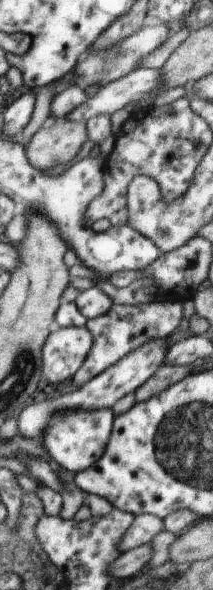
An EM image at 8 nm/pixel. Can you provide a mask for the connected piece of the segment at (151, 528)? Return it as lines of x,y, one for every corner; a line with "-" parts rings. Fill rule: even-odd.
144,514
135,517
132,525
128,526
128,531
120,539
118,551
124,554
131,549
144,544
151,544
152,539
164,531
164,521
152,514

